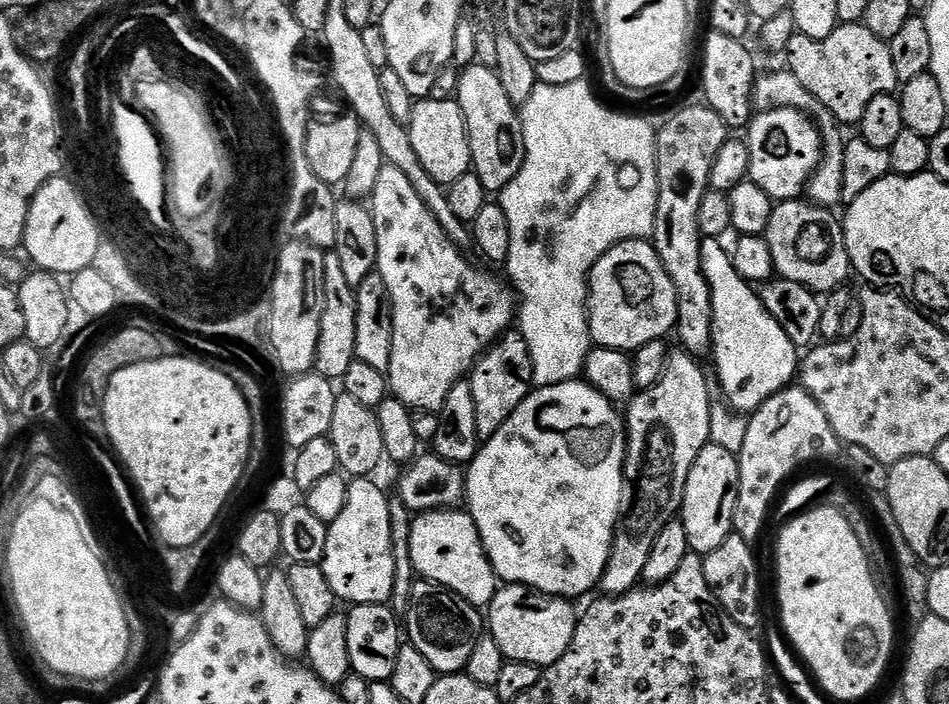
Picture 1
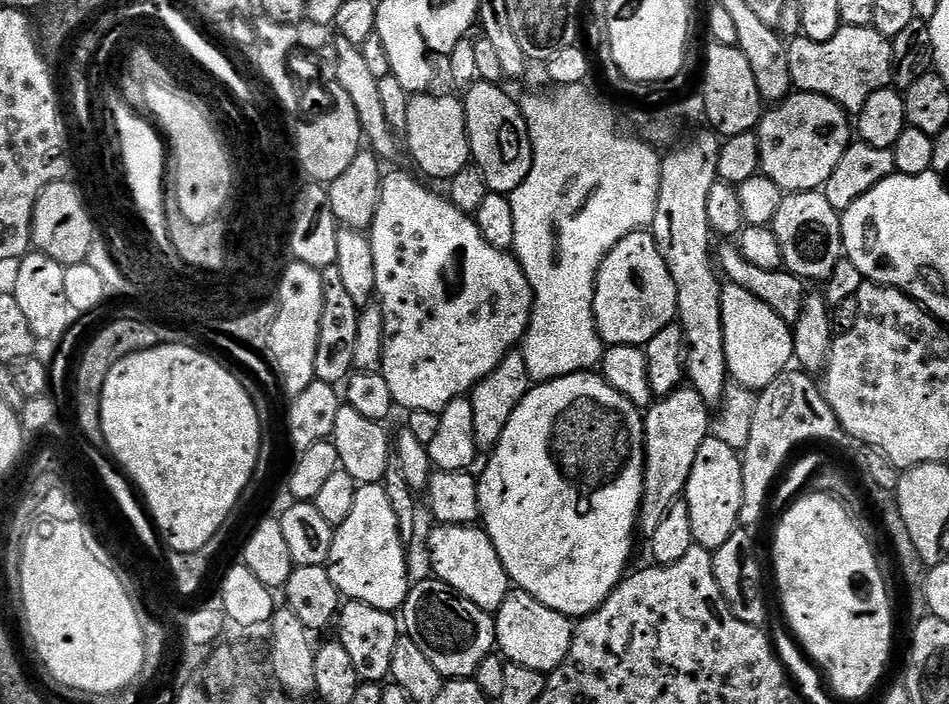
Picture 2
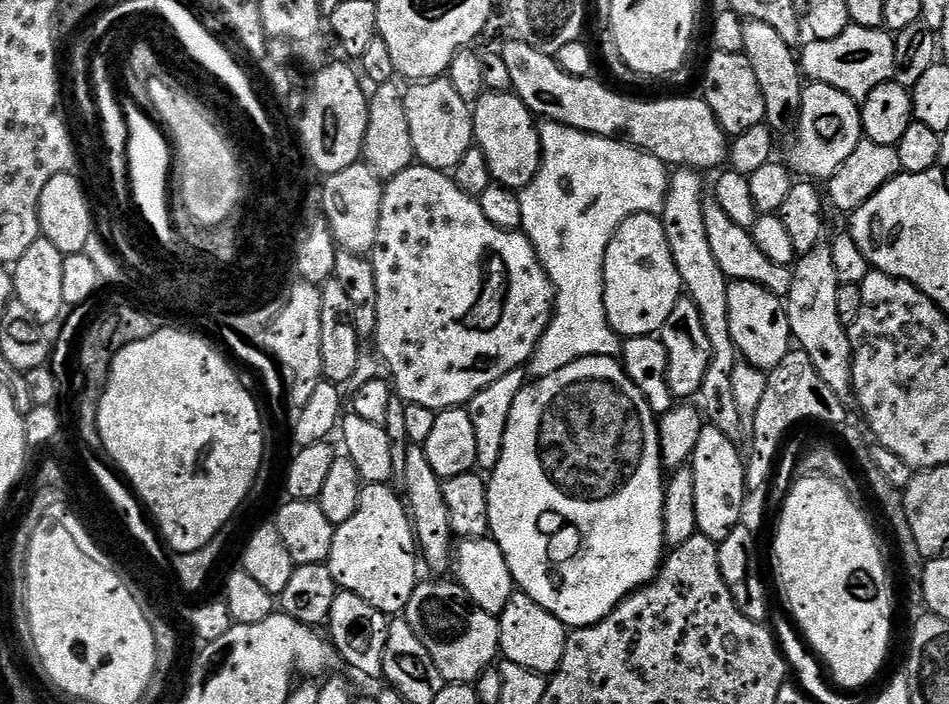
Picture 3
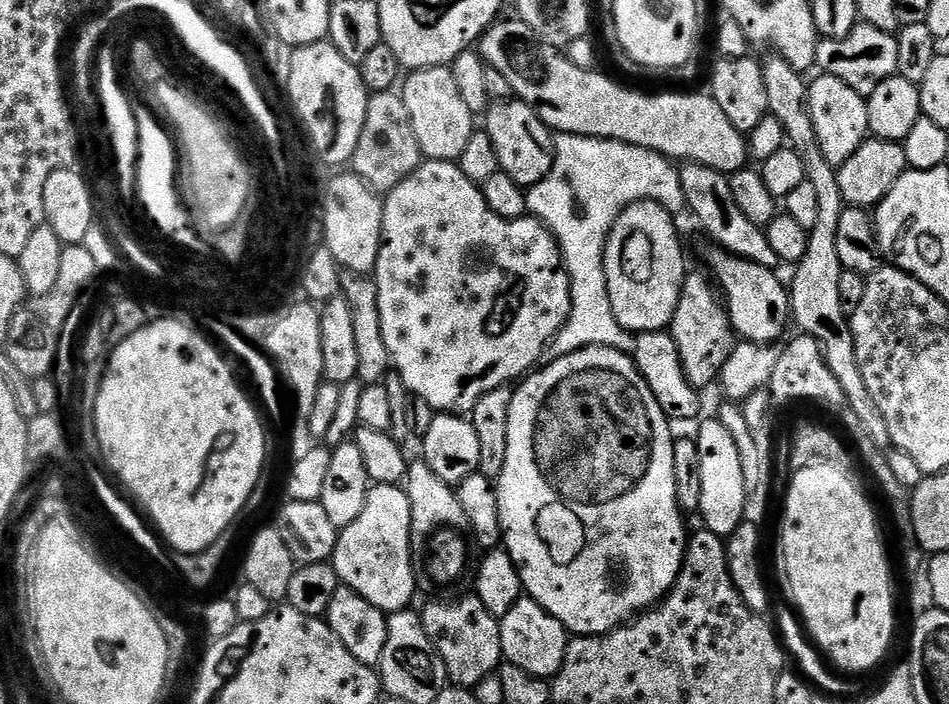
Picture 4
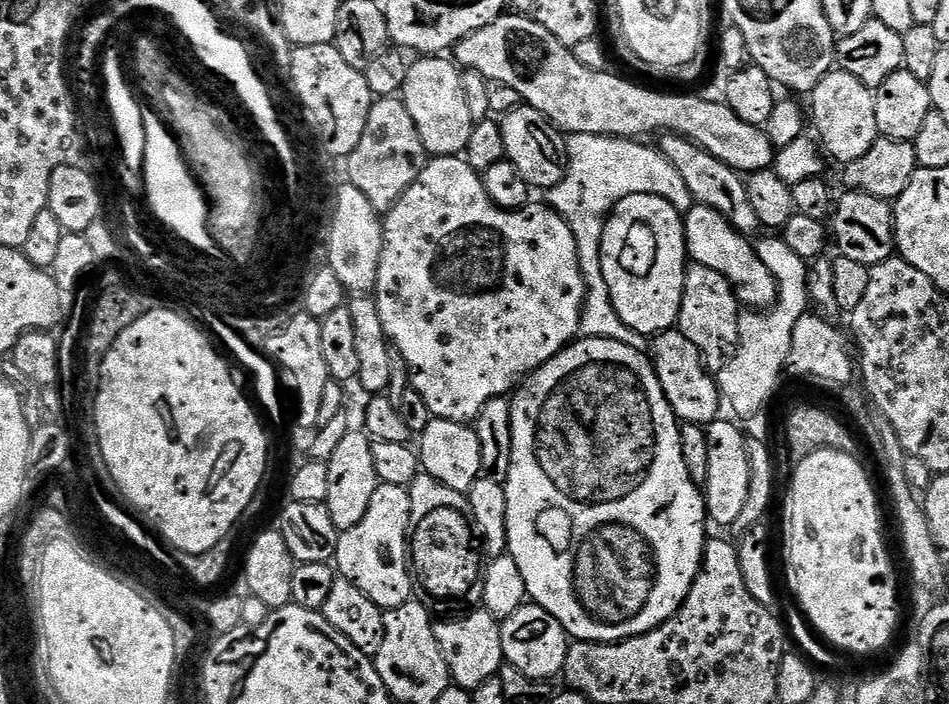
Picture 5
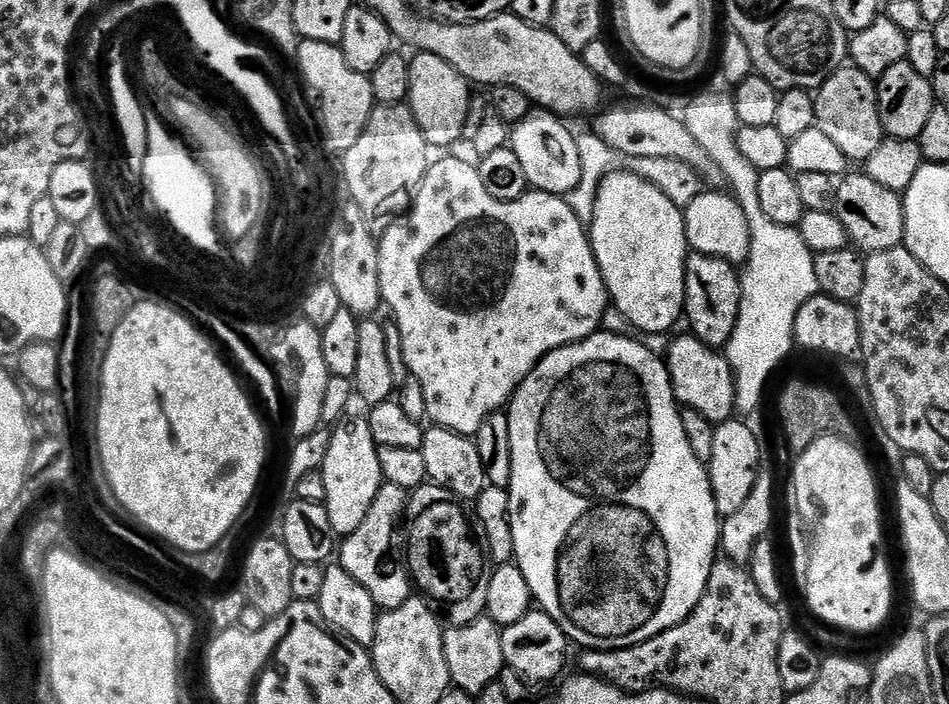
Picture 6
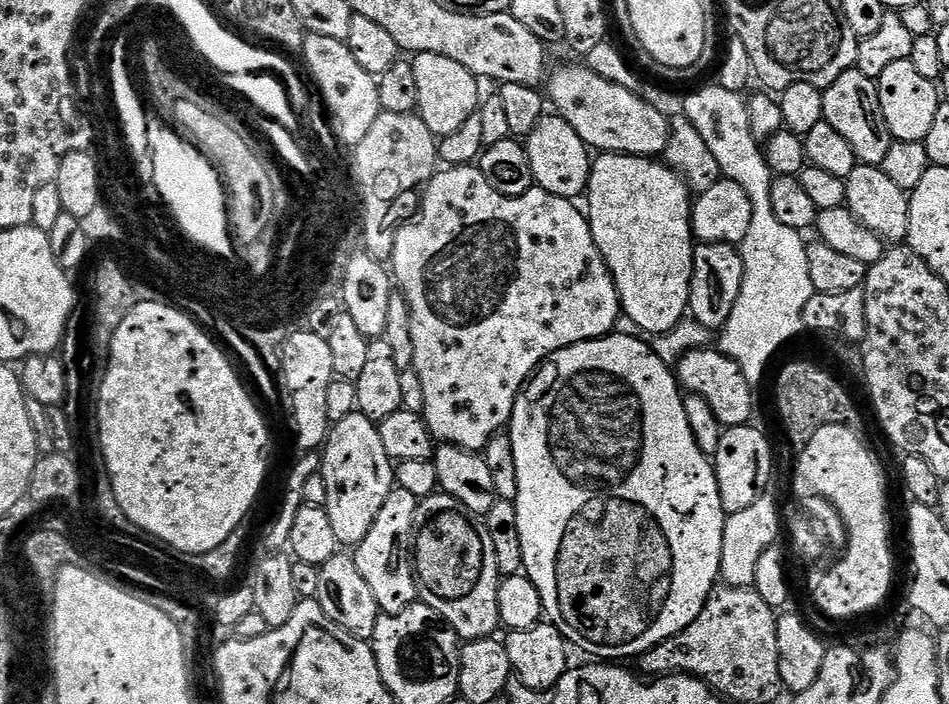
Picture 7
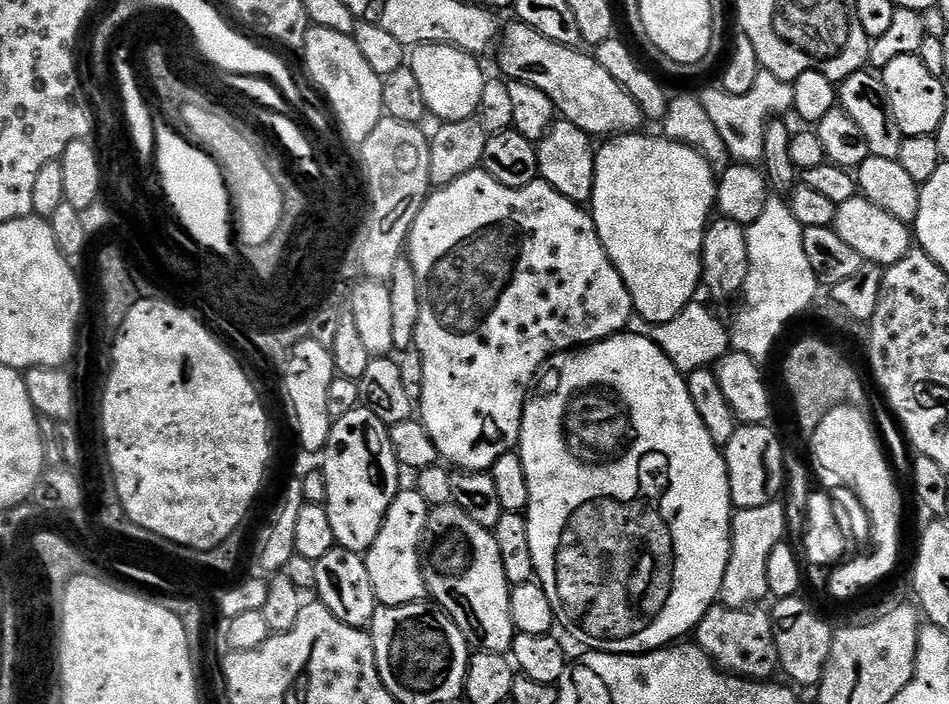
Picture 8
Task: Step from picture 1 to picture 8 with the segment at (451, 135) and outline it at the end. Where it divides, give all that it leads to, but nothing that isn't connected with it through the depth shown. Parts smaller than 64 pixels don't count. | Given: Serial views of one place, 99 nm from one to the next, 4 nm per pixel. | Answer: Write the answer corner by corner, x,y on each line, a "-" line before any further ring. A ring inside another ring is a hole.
417,44
411,49
412,73
418,78
429,113
436,115
437,121
471,120
479,113
486,75
476,60
479,59
473,53
455,48
453,44

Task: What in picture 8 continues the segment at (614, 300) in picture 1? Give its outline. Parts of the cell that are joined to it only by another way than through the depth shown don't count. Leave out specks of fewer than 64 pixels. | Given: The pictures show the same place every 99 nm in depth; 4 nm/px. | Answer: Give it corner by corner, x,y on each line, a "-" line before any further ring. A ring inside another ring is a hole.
620,134
615,138
608,138
599,145
596,152
596,177
594,178
594,190
590,201
590,215
594,226
598,230
598,238
618,274
622,274
622,282
626,282
626,290
632,299
632,307
635,315
641,316
649,324
662,324
670,322
688,304
697,299
696,287
699,289
702,284
704,274
704,262
702,260
702,248
704,246
704,235
708,229
710,221
714,216
716,208
716,186
718,183
718,173
709,164
707,158
700,152
694,151
689,144
679,144
677,140
669,140
663,135
640,136
641,134

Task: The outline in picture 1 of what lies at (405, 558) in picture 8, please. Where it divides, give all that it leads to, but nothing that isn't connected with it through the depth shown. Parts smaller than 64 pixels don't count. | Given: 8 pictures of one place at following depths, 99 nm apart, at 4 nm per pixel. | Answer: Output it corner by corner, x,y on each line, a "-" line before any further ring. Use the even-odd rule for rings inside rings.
356,478
349,483
348,493
346,494
346,507
343,508
342,514
338,514
338,518
334,518
334,522
328,525
328,537
326,538
326,554
322,561
322,567
326,574
326,582
330,582
330,590
334,590
337,601
343,602
345,605
354,604
388,604
392,598
394,590
394,554
392,553
392,535
390,534
390,506
388,505
389,493
383,492
372,478

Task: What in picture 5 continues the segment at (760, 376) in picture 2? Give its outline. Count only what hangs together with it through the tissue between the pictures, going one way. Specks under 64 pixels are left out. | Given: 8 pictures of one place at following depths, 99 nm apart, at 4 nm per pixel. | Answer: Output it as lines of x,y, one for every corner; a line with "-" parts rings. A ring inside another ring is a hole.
693,203
691,210
684,216
684,241
688,244
691,263
710,266
710,270
718,270
722,278
726,278
736,290
736,298
748,310
764,310
776,302
776,279
770,270
766,270
766,262
758,258
755,243
743,236
737,228
718,210
705,204

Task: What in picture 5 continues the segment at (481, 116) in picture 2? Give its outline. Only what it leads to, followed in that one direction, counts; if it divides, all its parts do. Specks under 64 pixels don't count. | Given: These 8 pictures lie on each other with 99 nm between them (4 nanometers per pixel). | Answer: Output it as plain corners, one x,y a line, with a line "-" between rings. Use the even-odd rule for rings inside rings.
527,106
515,108
500,120
502,142
506,142
506,159
518,166
518,174
533,189
551,190
568,169
568,141
565,133
553,126
538,110

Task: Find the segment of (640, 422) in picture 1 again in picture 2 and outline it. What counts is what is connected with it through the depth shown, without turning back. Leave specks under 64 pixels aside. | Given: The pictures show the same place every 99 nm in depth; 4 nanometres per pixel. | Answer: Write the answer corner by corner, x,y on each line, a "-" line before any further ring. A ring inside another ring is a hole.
681,386
669,396
659,397
643,413
644,493
640,499
638,524
641,529
645,528
645,533
651,534
672,503
683,497
690,470
694,470
694,458
698,458
698,446
710,435
708,412
709,405
702,402
691,386

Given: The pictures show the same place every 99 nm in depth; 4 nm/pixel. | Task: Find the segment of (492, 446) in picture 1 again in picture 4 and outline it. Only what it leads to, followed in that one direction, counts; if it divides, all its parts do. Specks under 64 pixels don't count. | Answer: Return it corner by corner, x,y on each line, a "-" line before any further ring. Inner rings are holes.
583,348
557,360
548,360
515,385
510,402
510,422
506,430
506,466
494,482
502,544
516,563
516,569
520,571
523,591
531,599
538,601
551,616
558,618
558,622
562,622
569,633
578,636
601,636
603,632
620,627
637,614
659,604
678,578
680,567
684,564
690,532
689,529
684,529
686,516
676,497
676,440
674,435
672,436
671,427
673,428
673,425
668,415
664,413
662,406
658,406
658,398
650,394
650,386
646,386
646,378
642,378
636,361
629,353
613,348

